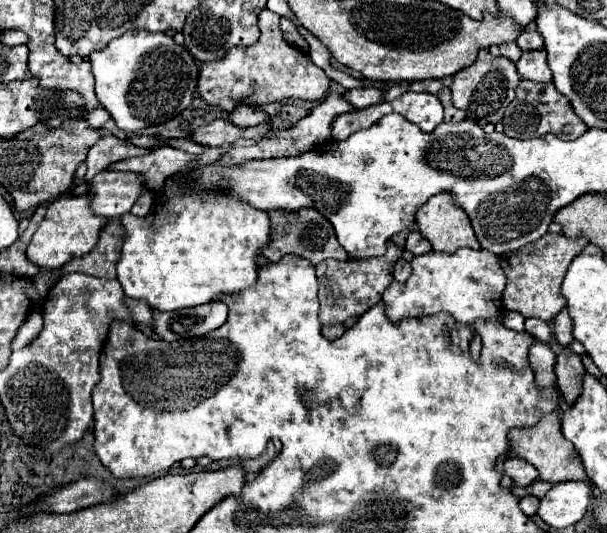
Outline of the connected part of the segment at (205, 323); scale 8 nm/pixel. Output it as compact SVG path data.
M207 302L177 312L153 312L153 330L167 342L195 338L209 334L227 320L227 306L223 302Z

